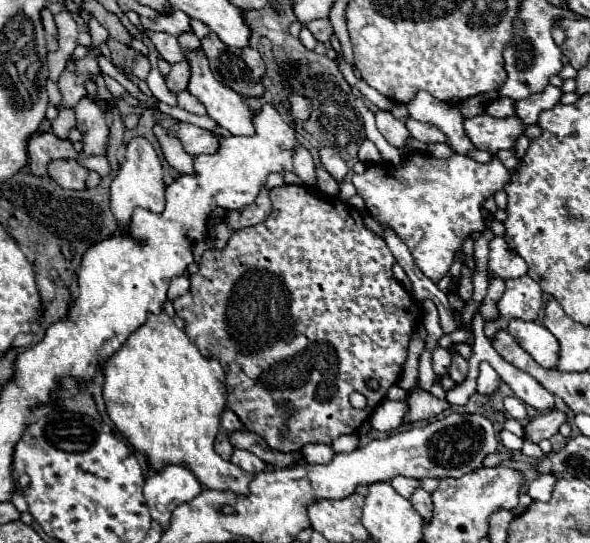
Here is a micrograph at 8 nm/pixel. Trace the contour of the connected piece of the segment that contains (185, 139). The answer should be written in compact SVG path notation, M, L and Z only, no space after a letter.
M178 122L178 130L176 130L176 138L180 138L184 152L190 156L198 156L198 154L214 154L218 148L216 136L210 134L210 130L198 128L194 124L188 122Z

